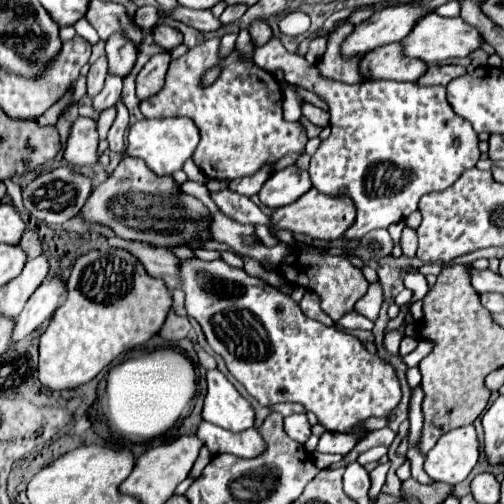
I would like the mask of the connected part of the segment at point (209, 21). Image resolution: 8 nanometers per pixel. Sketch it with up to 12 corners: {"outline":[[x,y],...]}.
{"outline":[[178,6],[170,18],[200,32],[224,26],[210,10]]}

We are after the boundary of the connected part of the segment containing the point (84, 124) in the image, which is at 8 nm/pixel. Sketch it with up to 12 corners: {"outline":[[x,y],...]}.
{"outline":[[78,118],[64,158],[74,166],[98,162],[96,122]]}

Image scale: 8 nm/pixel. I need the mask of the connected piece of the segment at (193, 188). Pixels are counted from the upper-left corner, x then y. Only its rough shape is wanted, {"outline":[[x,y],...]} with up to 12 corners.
{"outline":[[186,182],[182,190],[188,194],[202,198],[210,206],[210,212],[216,214],[218,208],[210,200],[210,192],[206,184],[200,182]]}

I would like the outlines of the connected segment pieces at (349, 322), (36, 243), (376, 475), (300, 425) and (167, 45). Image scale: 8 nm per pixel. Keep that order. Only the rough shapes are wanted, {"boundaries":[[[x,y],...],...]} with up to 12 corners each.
{"boundaries":[[[346,314],[336,326],[346,330],[372,330],[374,322],[356,314]],[[26,228],[20,240],[28,258],[42,254],[36,230]],[[391,462],[379,464],[369,473],[369,498],[376,502]],[[306,414],[286,416],[284,428],[292,440],[310,438]],[[166,24],[152,30],[154,42],[164,50],[182,44],[182,34]]]}

